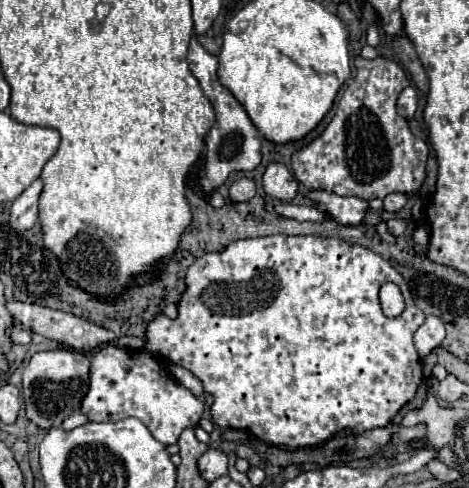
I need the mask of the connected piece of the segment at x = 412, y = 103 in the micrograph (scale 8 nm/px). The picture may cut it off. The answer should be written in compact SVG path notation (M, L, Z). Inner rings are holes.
M406 87L406 89L398 95L398 113L400 113L404 119L410 119L410 117L414 117L416 107L418 107L416 89L414 89L414 87Z

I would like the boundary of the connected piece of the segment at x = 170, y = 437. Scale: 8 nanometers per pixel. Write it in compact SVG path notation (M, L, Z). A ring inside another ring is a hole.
M104 345L92 359L90 389L82 401L82 411L90 421L120 421L136 417L150 429L154 439L164 445L172 445L186 427L198 425L204 405L186 387L176 383L150 353Z

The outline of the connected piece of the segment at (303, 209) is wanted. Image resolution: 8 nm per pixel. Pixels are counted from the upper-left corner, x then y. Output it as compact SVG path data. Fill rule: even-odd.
M282 203L276 205L276 211L284 217L290 219L298 219L298 221L324 221L330 219L328 213L316 209L316 207L308 207L308 205L292 205L292 203Z

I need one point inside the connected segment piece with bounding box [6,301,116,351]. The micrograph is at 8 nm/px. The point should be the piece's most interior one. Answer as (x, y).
(75, 333)

